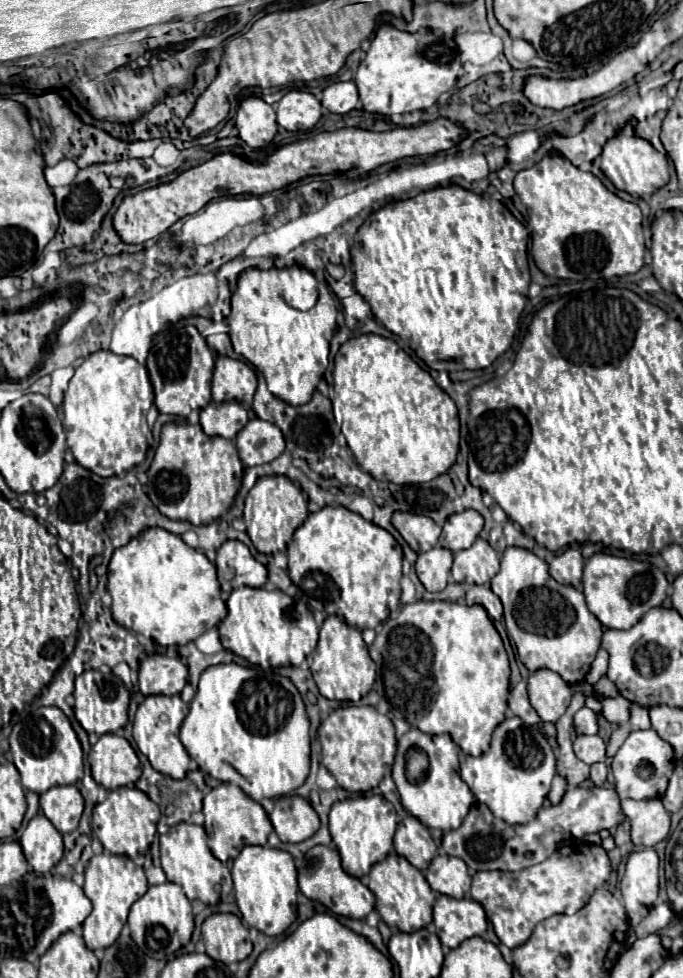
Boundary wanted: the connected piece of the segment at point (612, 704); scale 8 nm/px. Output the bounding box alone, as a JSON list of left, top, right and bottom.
[602,697,630,723]

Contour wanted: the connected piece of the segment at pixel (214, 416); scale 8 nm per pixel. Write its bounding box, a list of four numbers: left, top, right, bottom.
[200,401,248,439]

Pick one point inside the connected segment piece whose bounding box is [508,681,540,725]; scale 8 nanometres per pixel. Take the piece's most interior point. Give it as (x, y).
(518, 702)

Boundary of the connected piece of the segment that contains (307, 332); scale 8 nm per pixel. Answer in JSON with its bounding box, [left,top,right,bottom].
[228,267,338,405]

